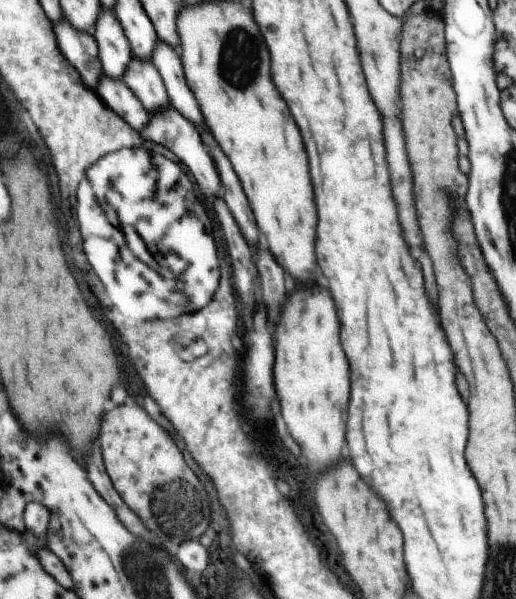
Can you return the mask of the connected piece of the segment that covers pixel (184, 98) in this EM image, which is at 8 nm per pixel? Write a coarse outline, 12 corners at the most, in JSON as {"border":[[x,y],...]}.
{"border":[[157,38],[149,59],[169,104],[205,127],[177,49]]}

